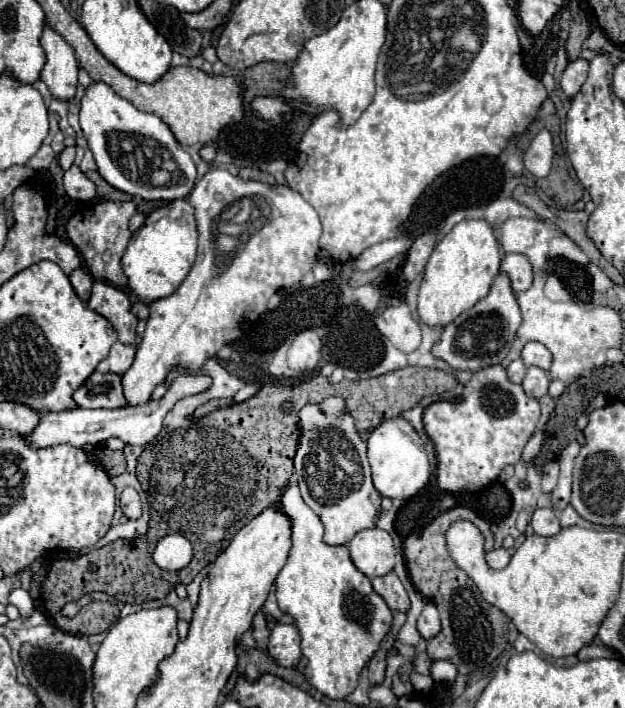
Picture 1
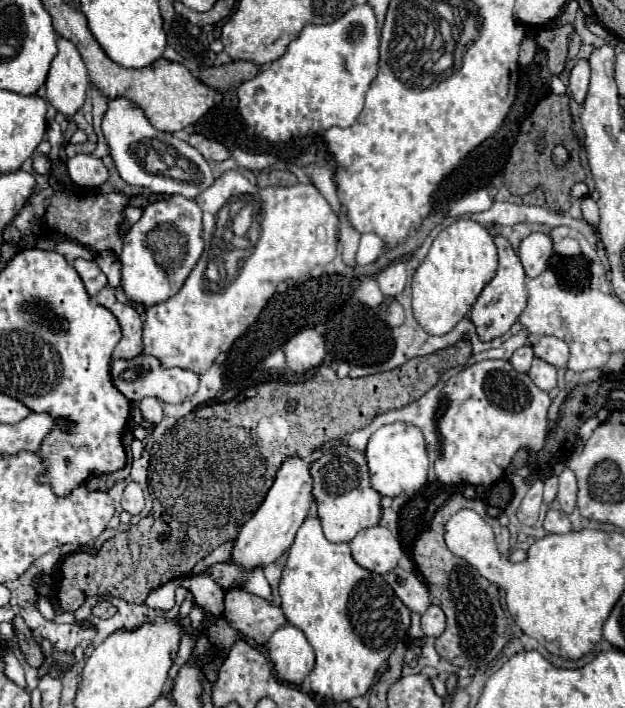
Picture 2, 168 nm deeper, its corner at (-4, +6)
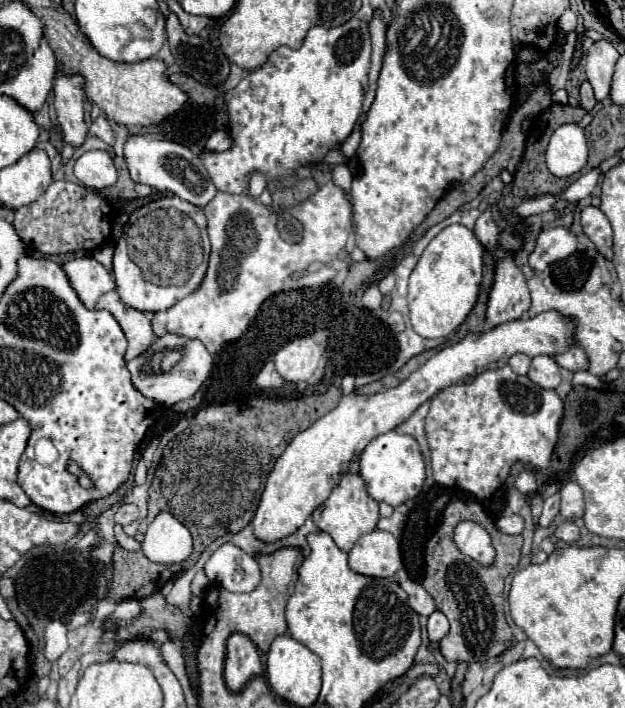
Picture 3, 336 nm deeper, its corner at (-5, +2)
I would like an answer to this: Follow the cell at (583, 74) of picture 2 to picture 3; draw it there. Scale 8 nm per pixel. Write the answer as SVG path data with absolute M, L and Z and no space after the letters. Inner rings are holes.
M585 81L583 85L581 85L581 107L585 109L585 111L591 111L595 105L597 105L597 99L595 99L595 95L593 95L593 87L591 87L591 83L589 81Z

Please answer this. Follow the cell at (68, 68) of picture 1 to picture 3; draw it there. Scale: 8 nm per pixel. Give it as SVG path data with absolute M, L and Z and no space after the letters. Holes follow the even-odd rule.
M57 73L57 81L53 85L55 89L55 111L59 125L63 129L63 141L81 147L87 137L87 123L83 115L83 77L81 75L71 75L67 77L65 73Z

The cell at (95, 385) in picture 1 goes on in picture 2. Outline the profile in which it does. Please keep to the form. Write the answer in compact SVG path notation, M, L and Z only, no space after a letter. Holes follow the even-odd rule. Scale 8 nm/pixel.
M138 355L134 359L116 359L110 365L110 379L114 387L130 401L142 401L144 397L152 395L166 403L180 403L196 393L198 389L198 375L188 369L160 369L160 363L154 357Z

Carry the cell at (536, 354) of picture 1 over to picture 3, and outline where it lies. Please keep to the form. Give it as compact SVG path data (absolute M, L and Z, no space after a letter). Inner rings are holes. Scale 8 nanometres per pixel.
M573 345L567 353L557 355L555 361L557 361L561 367L565 367L565 369L569 369L569 371L573 371L573 373L575 373L575 371L585 371L585 369L589 367L589 359L587 359L585 351L583 351L579 345Z

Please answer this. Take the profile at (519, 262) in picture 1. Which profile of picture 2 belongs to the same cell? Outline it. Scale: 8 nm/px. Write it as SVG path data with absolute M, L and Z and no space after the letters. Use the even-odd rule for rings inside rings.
M546 233L528 235L518 249L518 257L528 277L538 277L546 269L548 255L552 253L552 239Z

